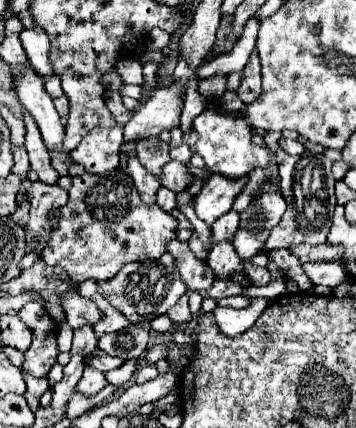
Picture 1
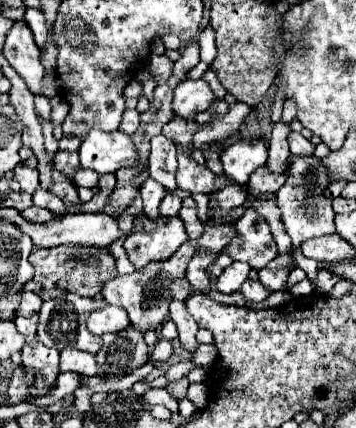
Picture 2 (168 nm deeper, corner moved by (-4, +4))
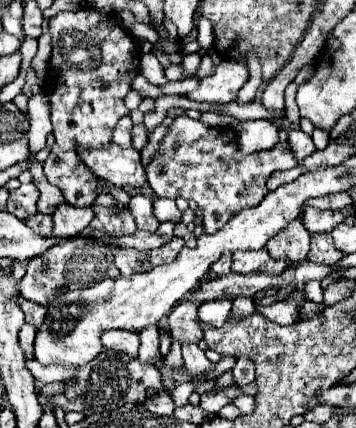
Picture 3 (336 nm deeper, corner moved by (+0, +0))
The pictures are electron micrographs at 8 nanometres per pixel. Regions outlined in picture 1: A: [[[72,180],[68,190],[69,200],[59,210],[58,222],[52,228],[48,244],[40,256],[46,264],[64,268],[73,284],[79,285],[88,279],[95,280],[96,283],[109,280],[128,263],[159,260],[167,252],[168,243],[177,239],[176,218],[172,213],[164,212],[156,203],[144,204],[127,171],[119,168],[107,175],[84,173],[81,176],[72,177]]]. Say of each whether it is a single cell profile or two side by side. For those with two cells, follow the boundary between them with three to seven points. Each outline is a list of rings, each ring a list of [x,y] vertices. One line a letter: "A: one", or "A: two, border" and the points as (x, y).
A: one

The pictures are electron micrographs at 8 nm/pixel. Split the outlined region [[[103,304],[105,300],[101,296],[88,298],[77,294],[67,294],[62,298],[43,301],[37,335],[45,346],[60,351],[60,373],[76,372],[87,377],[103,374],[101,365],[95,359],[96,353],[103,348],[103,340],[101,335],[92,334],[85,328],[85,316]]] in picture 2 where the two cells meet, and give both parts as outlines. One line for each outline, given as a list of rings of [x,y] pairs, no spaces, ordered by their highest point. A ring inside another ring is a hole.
[[[67,294],[62,298],[43,301],[39,313],[38,338],[45,346],[56,348],[58,351],[71,347],[96,355],[103,348],[103,340],[101,335],[92,334],[85,328],[85,316],[103,304],[105,300],[101,296],[88,298],[77,294]]]
[[[65,347],[60,351],[60,366],[59,372],[76,372],[77,374],[94,377],[96,375],[102,375],[103,369],[95,355],[90,352],[84,352],[77,350],[77,348]]]

